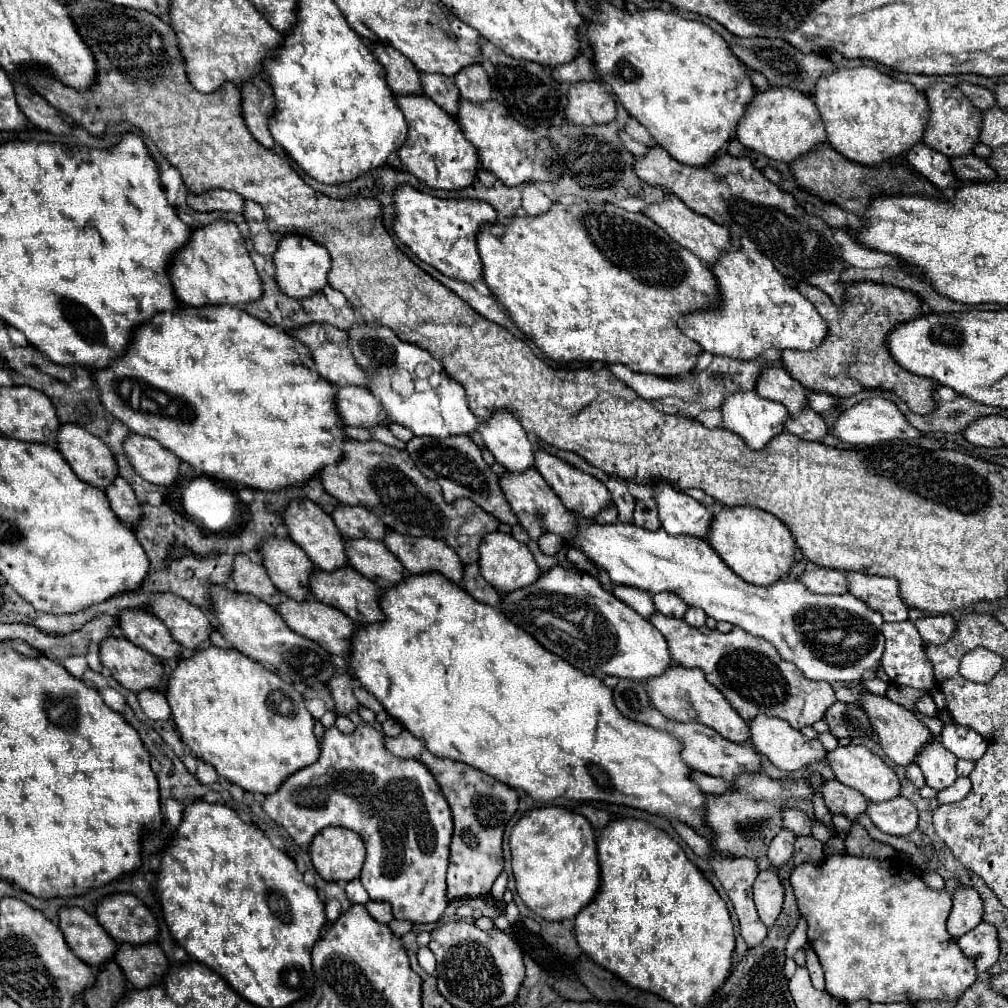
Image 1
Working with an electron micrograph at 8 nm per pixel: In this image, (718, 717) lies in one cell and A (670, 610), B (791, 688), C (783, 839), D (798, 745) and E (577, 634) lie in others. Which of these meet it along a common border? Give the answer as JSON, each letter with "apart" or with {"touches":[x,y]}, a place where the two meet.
{"A":"apart","B":{"touches":[715,687]},"C":"apart","D":{"touches":[749,730]},"E":{"touches":[661,674]}}

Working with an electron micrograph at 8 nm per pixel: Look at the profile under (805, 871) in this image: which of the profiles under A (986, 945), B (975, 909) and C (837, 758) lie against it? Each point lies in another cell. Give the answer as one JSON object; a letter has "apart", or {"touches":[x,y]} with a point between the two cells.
{"A":{"touches":[968,956]},"B":{"touches":[947,918]},"C":"apart"}

